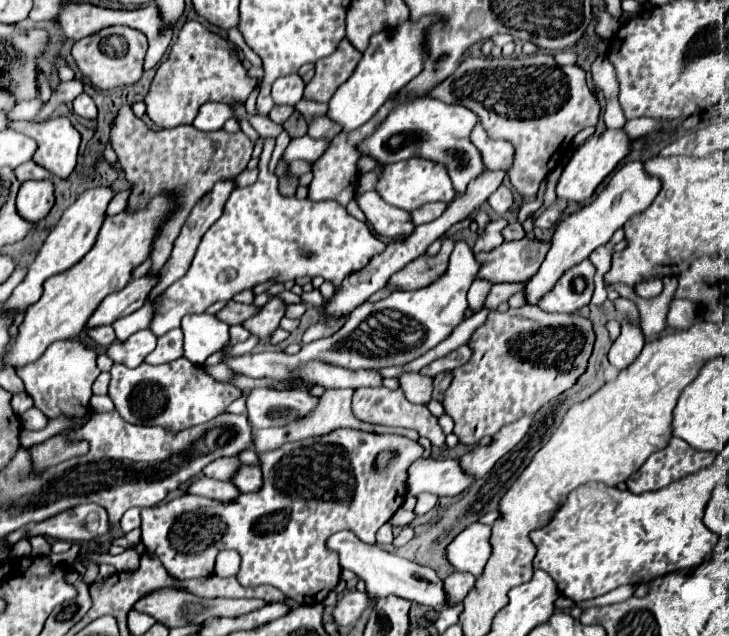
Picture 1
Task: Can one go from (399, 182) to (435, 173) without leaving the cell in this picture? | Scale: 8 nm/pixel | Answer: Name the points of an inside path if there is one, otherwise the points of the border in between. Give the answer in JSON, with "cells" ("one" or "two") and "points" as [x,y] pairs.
{"cells":"one","points":[[418,183]]}

